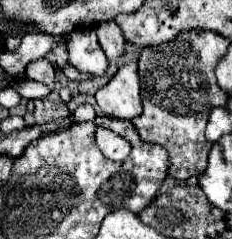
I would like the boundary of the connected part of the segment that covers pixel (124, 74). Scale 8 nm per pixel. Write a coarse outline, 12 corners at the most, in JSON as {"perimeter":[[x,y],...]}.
{"perimeter":[[120,63],[96,91],[98,107],[116,119],[142,113],[138,63]]}

